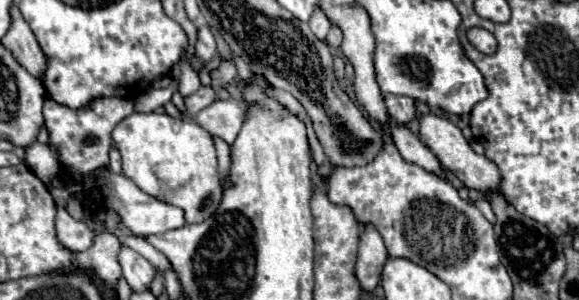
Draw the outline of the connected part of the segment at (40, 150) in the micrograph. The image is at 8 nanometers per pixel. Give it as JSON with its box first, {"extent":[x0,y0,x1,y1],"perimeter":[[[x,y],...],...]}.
{"extent":[25,142,57,184],"perimeter":[[[35,142],[33,146],[27,146],[25,164],[45,184],[49,184],[57,176],[57,152],[47,144]]]}

